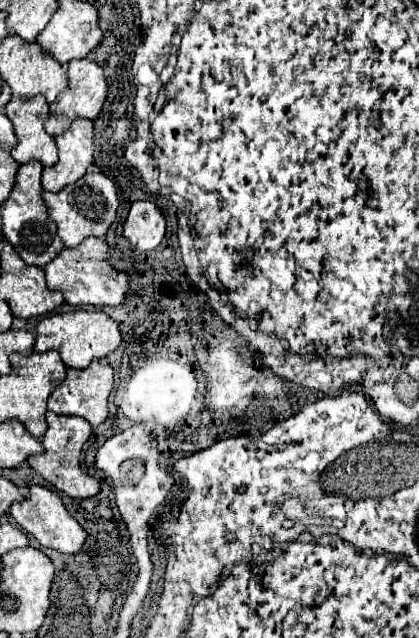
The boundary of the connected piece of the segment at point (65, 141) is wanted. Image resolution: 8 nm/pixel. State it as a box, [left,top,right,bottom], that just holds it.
[42,117,92,191]

